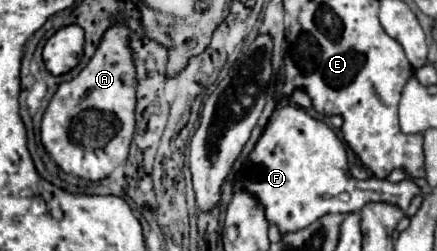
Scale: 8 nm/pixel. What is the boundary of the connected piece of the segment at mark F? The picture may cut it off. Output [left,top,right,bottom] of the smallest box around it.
[233,106,421,234]

